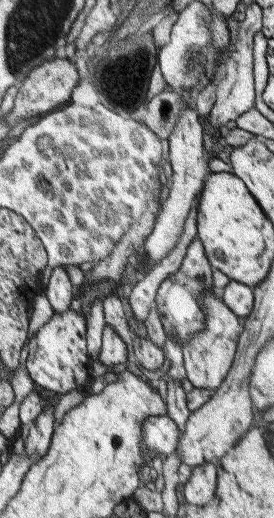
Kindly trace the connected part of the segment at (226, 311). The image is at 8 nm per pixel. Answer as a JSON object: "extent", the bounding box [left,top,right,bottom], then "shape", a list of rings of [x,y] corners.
{"extent":[182,291,243,394],"shape":[[[210,291],[203,296],[203,310],[205,313],[205,328],[192,335],[188,343],[182,344],[182,355],[186,370],[186,377],[193,387],[206,389],[209,394],[214,393],[228,375],[236,354],[236,346],[243,330],[238,316],[221,300],[220,294]]]}

